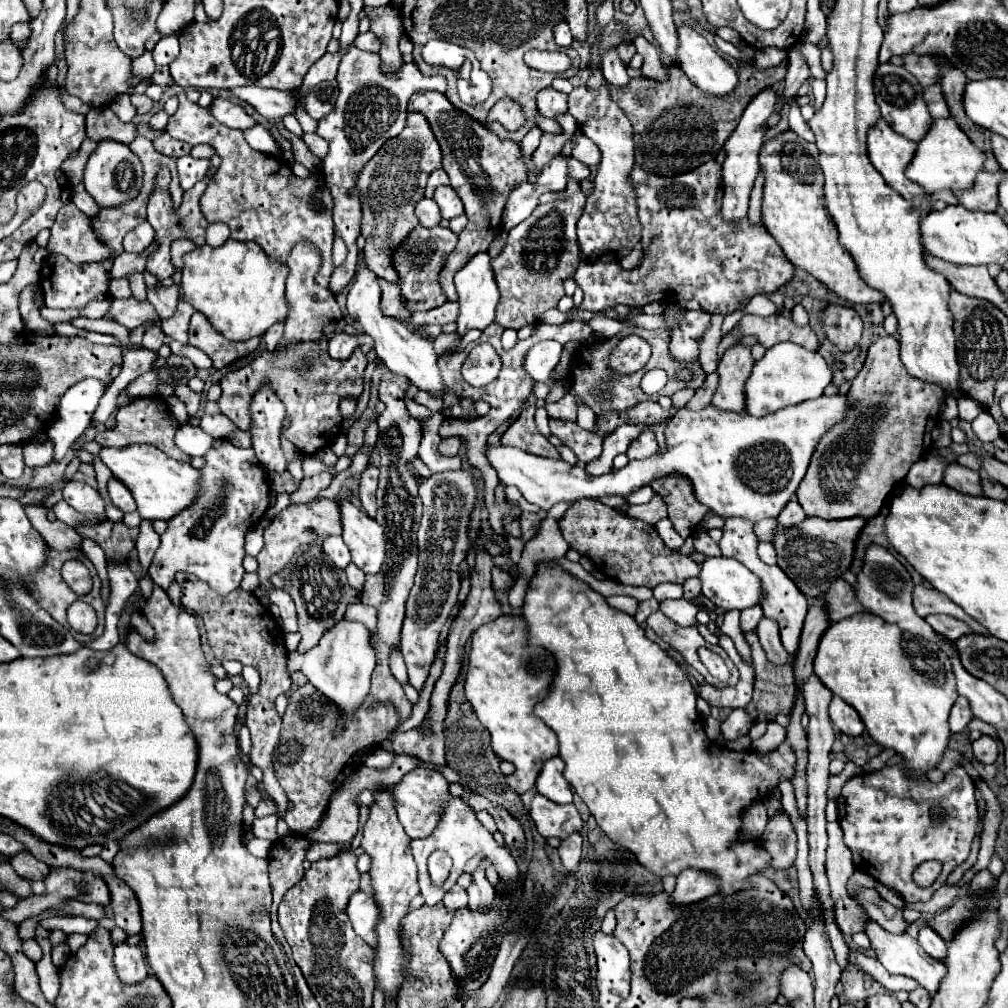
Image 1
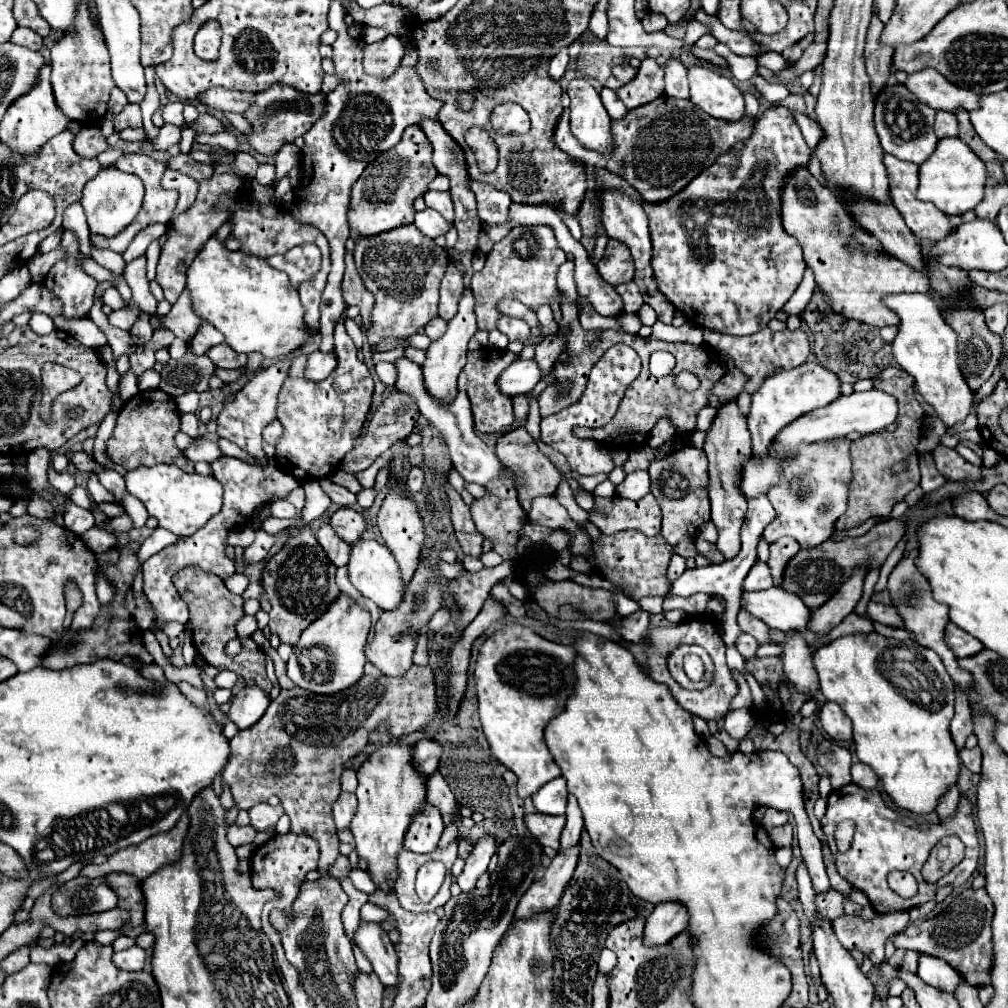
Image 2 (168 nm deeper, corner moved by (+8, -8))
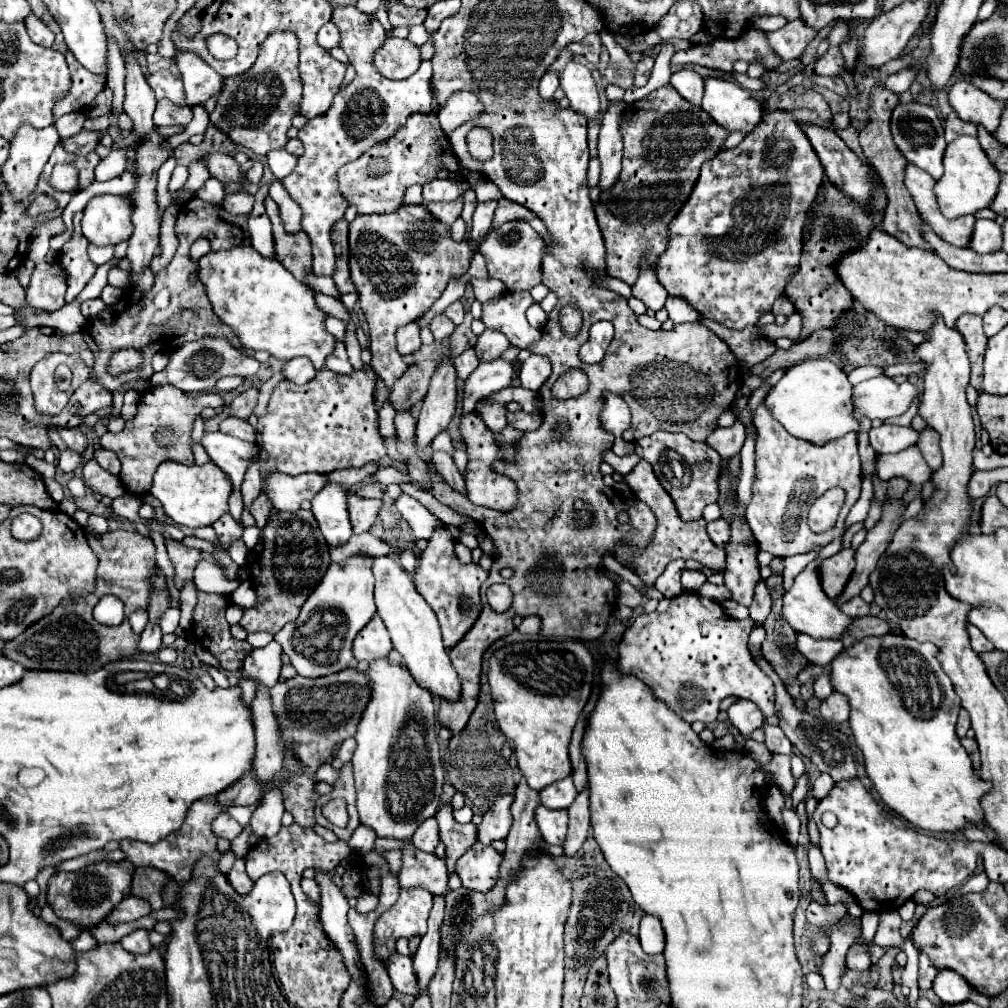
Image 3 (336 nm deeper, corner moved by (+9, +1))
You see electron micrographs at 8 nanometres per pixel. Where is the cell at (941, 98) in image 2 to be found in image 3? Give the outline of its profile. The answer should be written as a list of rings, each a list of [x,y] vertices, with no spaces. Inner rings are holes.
[[[966,79],[950,85],[948,101],[960,119],[982,123],[988,131],[994,131],[998,127],[1000,113],[1004,109],[1004,101],[992,99]]]

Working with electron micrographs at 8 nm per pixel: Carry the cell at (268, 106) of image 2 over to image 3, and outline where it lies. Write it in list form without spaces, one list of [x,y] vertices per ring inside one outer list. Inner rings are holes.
[[[290,31],[272,33],[262,51],[244,75],[224,79],[224,89],[218,97],[218,105],[210,115],[236,145],[252,149],[256,155],[266,155],[274,149],[284,149],[288,143],[288,129],[292,127],[292,117],[300,113],[302,83],[298,73],[298,39]]]

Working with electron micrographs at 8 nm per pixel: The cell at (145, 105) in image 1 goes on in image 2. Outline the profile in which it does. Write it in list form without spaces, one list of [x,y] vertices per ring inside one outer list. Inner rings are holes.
[[[127,104],[125,110],[117,116],[113,116],[113,126],[115,130],[123,130],[123,128],[141,128],[141,110],[137,104]]]

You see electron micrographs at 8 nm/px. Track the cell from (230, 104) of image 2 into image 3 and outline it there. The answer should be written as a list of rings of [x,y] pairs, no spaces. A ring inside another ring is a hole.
[[[180,53],[176,57],[176,65],[182,75],[190,107],[204,105],[210,97],[218,97],[220,89],[224,89],[224,77],[220,77],[194,53]]]

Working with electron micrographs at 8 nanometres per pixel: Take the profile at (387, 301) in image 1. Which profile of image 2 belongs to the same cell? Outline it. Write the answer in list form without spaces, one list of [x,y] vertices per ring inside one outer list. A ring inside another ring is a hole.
[[[347,252],[345,254],[345,276],[343,276],[343,300],[349,306],[359,306],[361,308],[361,318],[363,318],[363,326],[369,328],[369,314],[371,314],[371,306],[373,306],[373,296],[365,290],[355,264],[353,264],[353,254]]]

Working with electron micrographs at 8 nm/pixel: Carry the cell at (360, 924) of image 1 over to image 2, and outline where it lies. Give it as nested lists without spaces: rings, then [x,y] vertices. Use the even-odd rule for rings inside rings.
[[[361,922],[355,934],[357,944],[361,946],[363,954],[373,964],[373,972],[379,976],[379,980],[385,986],[395,988],[399,984],[399,972],[397,972],[397,952],[391,944],[389,936],[381,930],[375,922]]]

